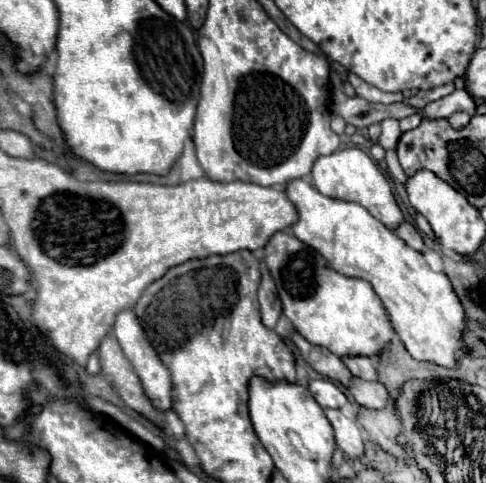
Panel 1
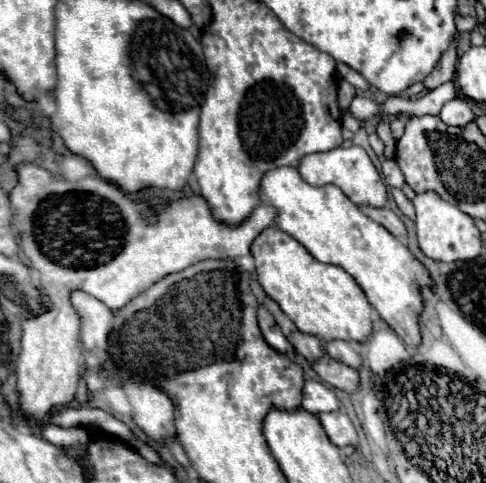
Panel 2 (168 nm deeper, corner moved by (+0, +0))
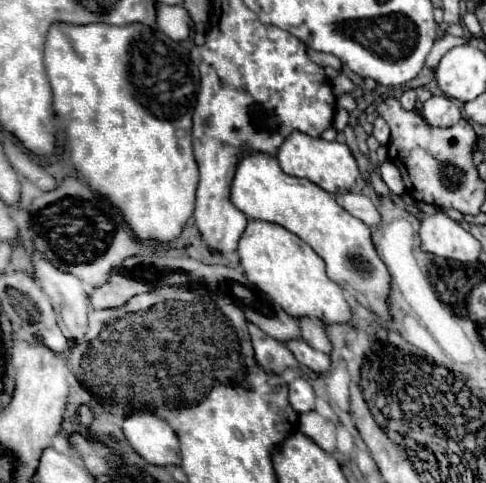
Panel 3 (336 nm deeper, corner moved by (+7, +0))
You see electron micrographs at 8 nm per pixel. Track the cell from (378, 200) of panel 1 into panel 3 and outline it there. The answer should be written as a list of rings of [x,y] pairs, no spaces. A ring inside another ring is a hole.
[[[295,130],[279,146],[275,158],[277,158],[277,162],[285,174],[307,178],[331,194],[333,192],[363,192],[363,188],[365,188],[365,180],[361,178],[357,162],[351,156],[347,144],[327,142],[323,138],[313,138],[305,132]]]

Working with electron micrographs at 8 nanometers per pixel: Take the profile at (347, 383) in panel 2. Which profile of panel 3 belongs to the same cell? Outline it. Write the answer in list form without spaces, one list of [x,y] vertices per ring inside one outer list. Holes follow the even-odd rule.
[[[287,340],[285,346],[293,352],[293,356],[297,358],[299,364],[311,368],[313,372],[325,372],[329,368],[329,356],[311,348],[309,344],[305,344],[305,340]]]

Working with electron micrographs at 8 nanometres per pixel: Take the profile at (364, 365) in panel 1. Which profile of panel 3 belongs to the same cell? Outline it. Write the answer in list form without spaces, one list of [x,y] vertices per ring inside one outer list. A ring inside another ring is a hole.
[[[299,318],[299,328],[301,328],[301,338],[311,346],[311,348],[317,348],[325,354],[331,352],[331,342],[327,340],[327,334],[325,334],[325,328],[319,320],[313,320],[313,318]]]

